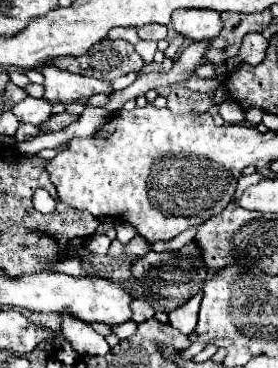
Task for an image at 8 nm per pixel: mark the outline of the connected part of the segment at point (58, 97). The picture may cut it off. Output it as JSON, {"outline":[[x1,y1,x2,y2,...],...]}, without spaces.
{"outline":[[50,63,40,67,44,77,44,99,50,103,72,103,86,101,96,93,112,93,110,83,100,79,90,79,86,75,74,75,70,71,60,71]]}

